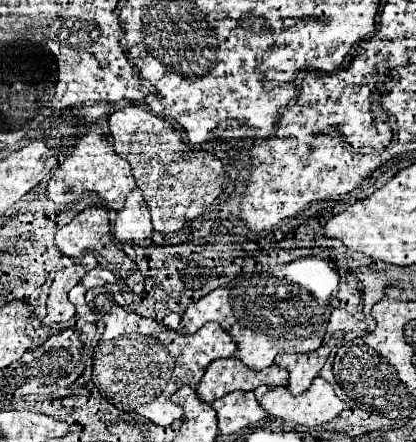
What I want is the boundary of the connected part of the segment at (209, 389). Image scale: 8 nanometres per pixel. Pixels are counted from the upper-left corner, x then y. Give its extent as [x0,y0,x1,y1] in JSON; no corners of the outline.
[196,357,288,403]

